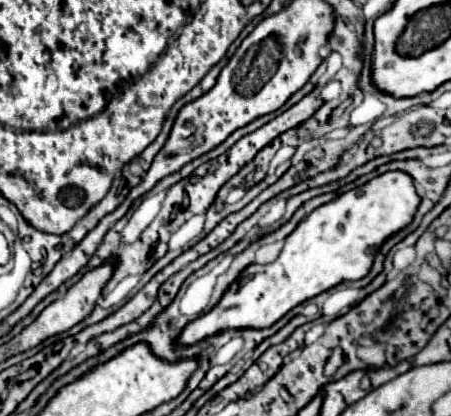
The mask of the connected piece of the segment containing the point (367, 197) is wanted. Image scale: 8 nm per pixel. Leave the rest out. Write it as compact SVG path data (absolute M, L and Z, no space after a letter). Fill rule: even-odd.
M394 170L316 208L286 238L284 250L274 262L266 266L248 266L210 312L198 316L182 330L178 342L188 346L210 334L218 334L218 330L268 328L304 300L310 300L344 280L364 278L372 268L378 248L386 238L412 222L418 204L420 196L414 190L412 176Z

